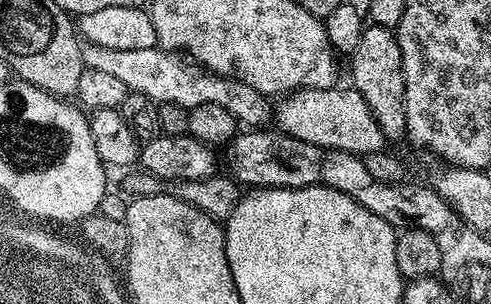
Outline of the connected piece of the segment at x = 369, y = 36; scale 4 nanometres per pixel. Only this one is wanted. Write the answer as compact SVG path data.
M366 24L363 35L359 39L359 47L351 54L353 61L352 88L367 99L367 107L371 107L371 115L379 123L388 142L393 143L406 136L405 131L405 76L403 75L403 59L399 51L397 34L392 29Z

